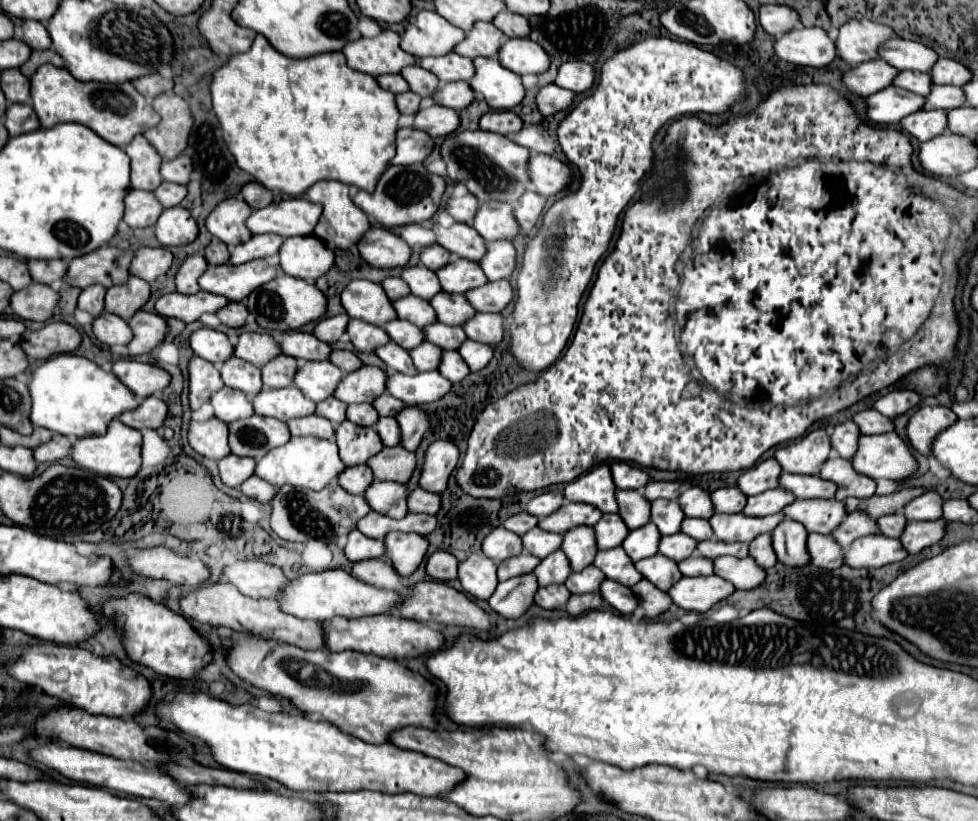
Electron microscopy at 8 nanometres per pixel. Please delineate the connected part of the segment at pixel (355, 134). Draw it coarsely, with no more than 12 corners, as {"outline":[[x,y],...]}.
{"outline":[[257,34],[211,80],[237,166],[373,192],[395,94]]}

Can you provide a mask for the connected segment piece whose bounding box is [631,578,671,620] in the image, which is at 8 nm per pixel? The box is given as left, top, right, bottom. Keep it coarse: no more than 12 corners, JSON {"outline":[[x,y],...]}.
{"outline":[[639,580],[631,586],[645,610],[645,618],[661,616],[669,606],[669,594]]}

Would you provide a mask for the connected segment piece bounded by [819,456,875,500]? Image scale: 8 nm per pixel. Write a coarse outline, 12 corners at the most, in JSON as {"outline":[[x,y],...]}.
{"outline":[[827,458],[819,470],[837,484],[837,500],[869,498],[875,480],[855,472],[849,460]]}

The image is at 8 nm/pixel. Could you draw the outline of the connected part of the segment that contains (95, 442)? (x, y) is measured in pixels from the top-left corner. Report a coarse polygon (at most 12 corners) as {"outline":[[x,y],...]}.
{"outline":[[109,422],[77,438],[69,458],[89,472],[133,478],[141,432]]}

